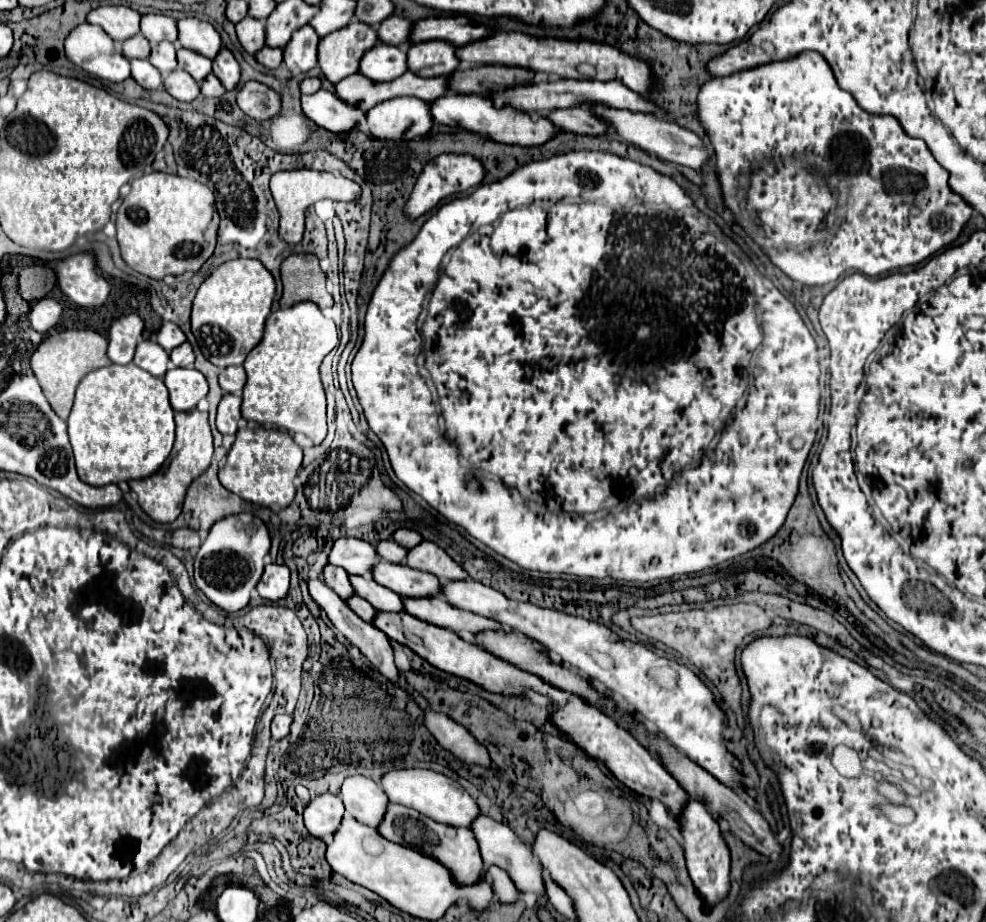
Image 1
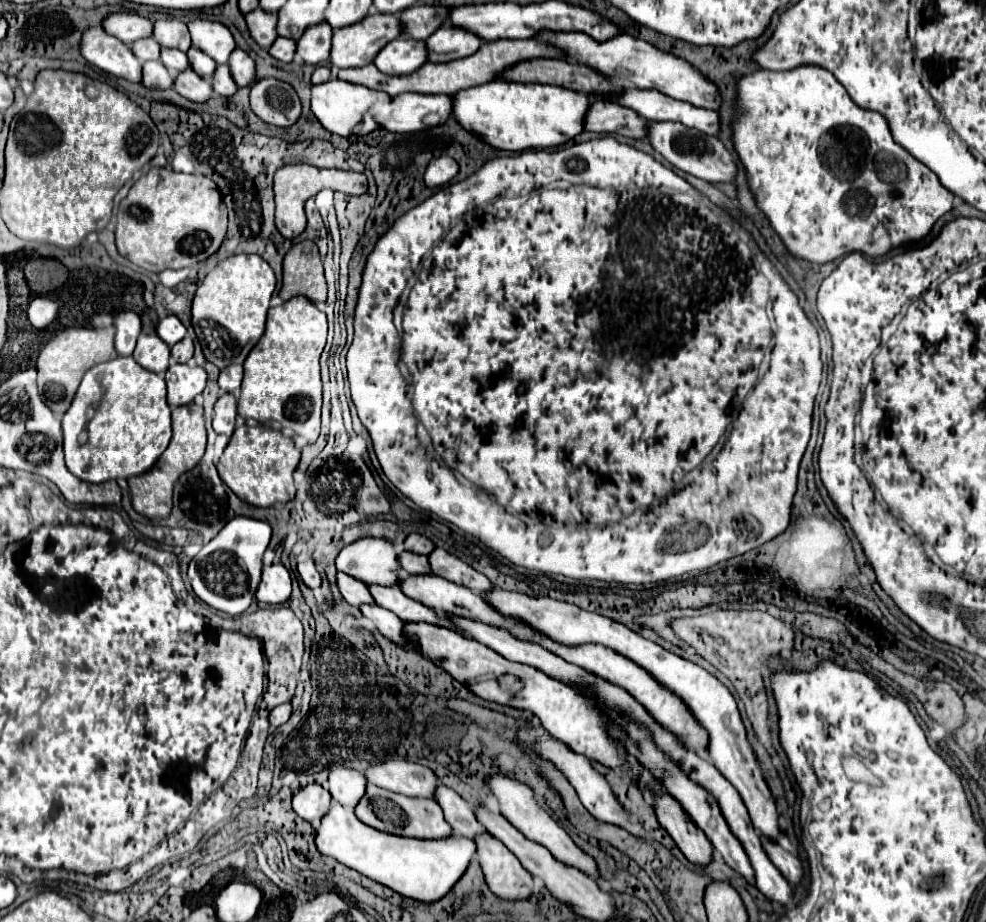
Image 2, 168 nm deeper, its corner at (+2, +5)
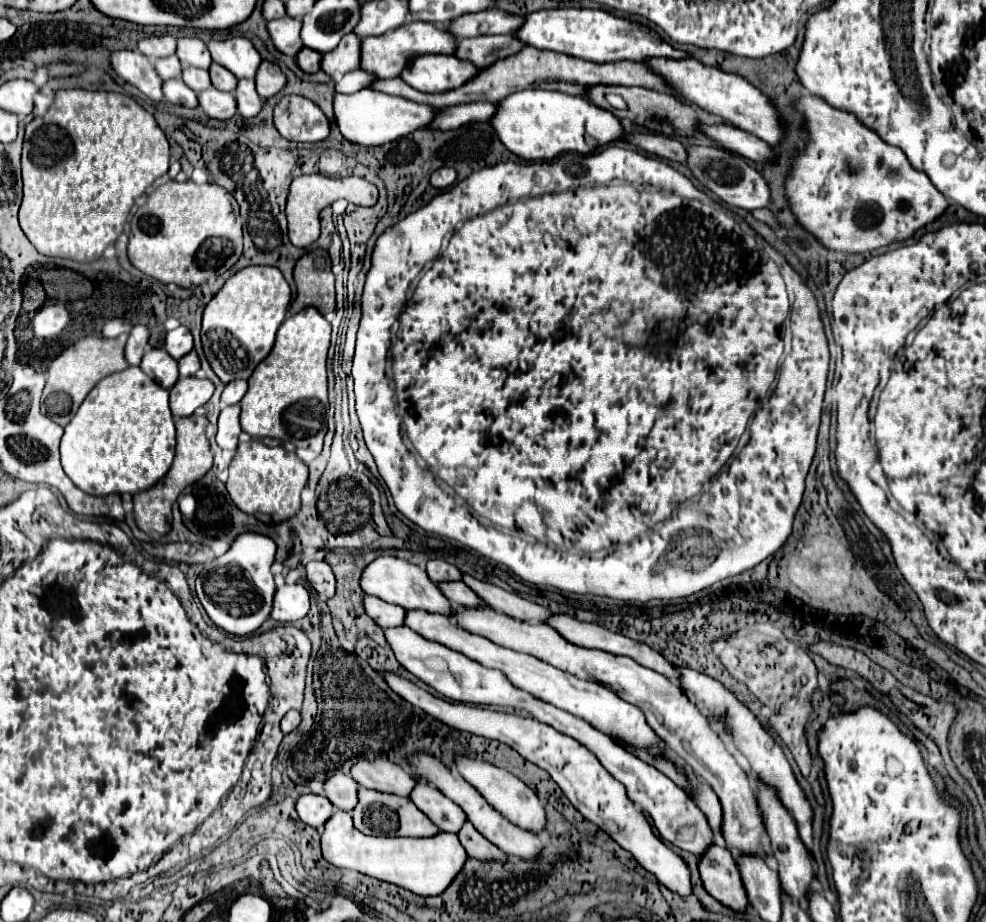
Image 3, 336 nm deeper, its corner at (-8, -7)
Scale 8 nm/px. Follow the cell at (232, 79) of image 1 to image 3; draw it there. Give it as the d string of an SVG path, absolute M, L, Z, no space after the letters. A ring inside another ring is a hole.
M263 60L255 76L255 86L257 86L257 94L263 100L267 100L285 86L285 74L279 70L279 66Z

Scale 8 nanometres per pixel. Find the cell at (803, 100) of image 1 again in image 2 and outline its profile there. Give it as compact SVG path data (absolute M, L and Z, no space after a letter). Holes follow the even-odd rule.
M799 66L789 72L757 70L753 74L743 76L737 86L739 86L739 100L737 100L739 116L737 116L735 134L733 134L735 149L746 169L748 180L751 180L751 190L757 198L757 206L765 213L777 235L783 238L783 242L791 254L805 258L809 262L819 262L819 264L841 258L849 252L865 252L869 256L881 256L895 246L905 246L905 244L913 244L913 242L921 240L923 236L927 236L931 232L933 224L945 212L949 212L953 208L953 194L941 186L939 178L925 164L915 160L905 148L901 148L897 142L893 142L887 120L879 112L859 108L849 98L849 94L845 94L845 88L827 70L821 70L819 66ZM741 118L765 118L765 120L761 120L761 122L757 120L755 124L749 124L747 120L743 122Z

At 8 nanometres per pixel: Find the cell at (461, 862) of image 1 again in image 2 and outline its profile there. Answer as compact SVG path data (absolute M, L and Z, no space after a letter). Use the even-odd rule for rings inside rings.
M367 784L365 798L361 798L361 802L357 802L355 814L363 824L367 824L371 828L391 832L391 834L411 836L411 838L431 838L433 840L433 838L445 838L453 832L451 826L443 818L443 810L439 808L439 804L435 800L401 796L401 794L389 792L385 788L377 788L373 784Z

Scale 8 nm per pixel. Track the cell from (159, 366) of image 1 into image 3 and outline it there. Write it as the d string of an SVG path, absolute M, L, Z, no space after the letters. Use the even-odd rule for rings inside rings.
M151 348L145 352L143 360L141 360L141 370L157 380L163 388L171 388L177 378L179 378L179 372L177 372L177 360L171 358L163 348Z

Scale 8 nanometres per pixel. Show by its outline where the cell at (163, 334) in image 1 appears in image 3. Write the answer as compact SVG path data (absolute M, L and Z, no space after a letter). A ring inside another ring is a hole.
M179 326L177 330L167 332L165 348L167 348L167 352L169 352L175 360L183 358L185 354L189 354L189 352L193 350L193 336L191 336L191 332L189 332L185 326Z

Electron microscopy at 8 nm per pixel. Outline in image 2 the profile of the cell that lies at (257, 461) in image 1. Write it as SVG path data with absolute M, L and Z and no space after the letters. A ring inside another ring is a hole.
M263 426L235 428L225 452L217 462L221 480L243 500L259 508L269 508L275 502L289 502L295 498L293 472L299 464L299 450L293 440Z

